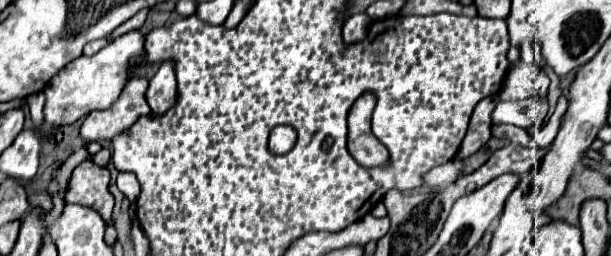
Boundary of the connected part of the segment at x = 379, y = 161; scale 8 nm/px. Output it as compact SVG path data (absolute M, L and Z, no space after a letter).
M361 95L353 109L349 111L349 133L347 133L347 151L363 167L383 165L389 161L387 149L371 133L371 113L373 113L373 95Z

